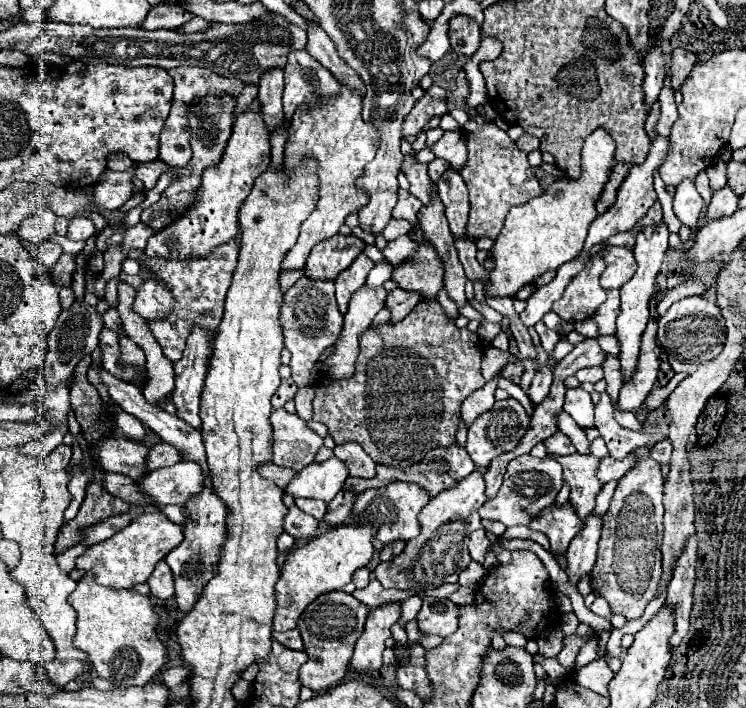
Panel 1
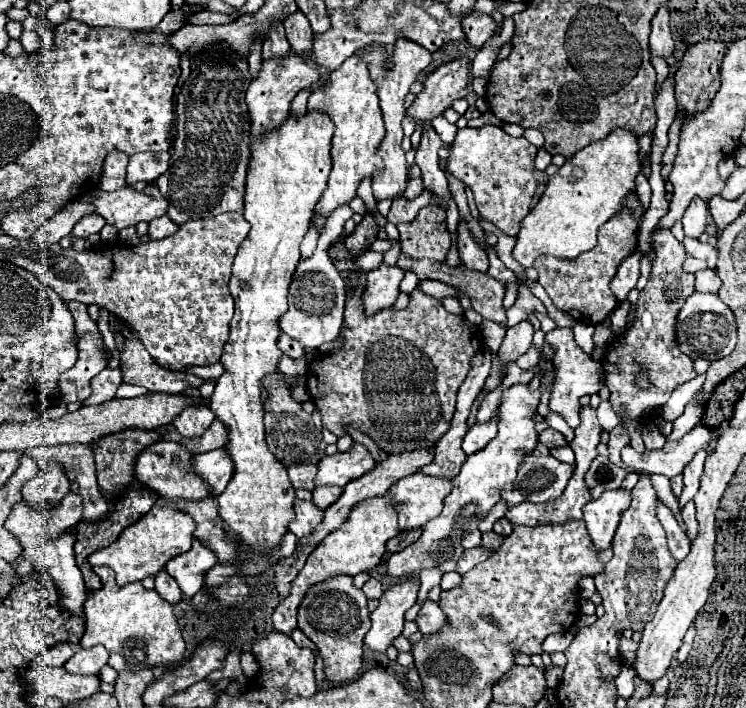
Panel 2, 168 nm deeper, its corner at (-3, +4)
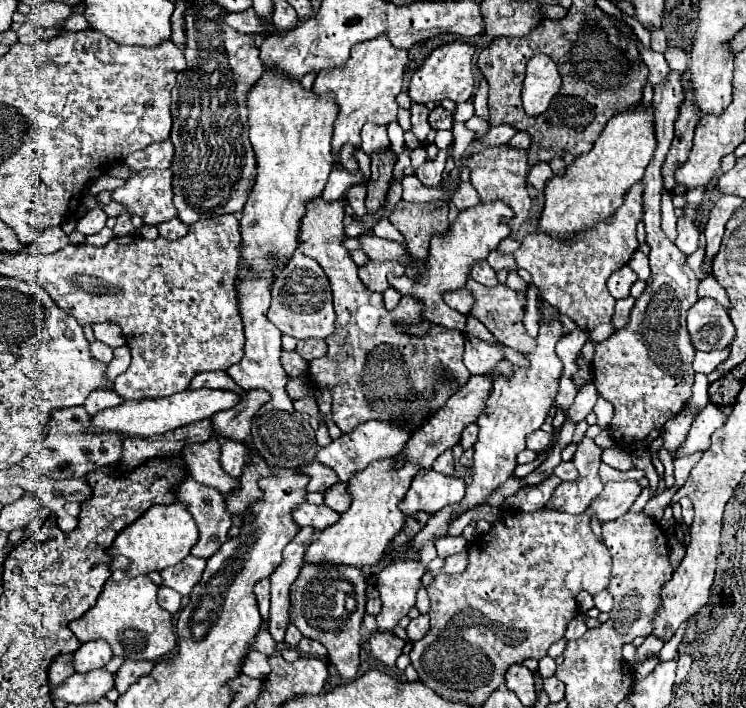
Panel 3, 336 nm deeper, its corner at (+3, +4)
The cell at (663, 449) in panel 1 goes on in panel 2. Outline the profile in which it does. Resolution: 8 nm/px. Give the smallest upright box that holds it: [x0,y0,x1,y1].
[622,424,714,478]

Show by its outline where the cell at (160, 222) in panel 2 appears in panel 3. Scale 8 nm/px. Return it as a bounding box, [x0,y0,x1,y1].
[158,218,188,240]

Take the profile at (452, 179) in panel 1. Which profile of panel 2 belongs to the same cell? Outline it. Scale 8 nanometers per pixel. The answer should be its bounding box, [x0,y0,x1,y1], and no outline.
[458,218,488,272]

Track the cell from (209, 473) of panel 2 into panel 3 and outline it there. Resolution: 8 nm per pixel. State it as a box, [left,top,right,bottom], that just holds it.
[220,440,252,478]

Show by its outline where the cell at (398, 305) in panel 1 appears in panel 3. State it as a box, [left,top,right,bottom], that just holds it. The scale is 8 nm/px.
[446,290,474,314]

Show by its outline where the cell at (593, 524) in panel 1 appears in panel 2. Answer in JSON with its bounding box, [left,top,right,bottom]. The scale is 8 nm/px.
[584,490,630,550]

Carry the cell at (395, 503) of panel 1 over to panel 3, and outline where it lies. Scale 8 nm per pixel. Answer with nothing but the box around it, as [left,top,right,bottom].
[402,470,464,516]

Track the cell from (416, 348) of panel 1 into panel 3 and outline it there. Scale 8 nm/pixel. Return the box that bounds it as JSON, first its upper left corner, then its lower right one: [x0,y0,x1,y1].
[300,196,470,432]

